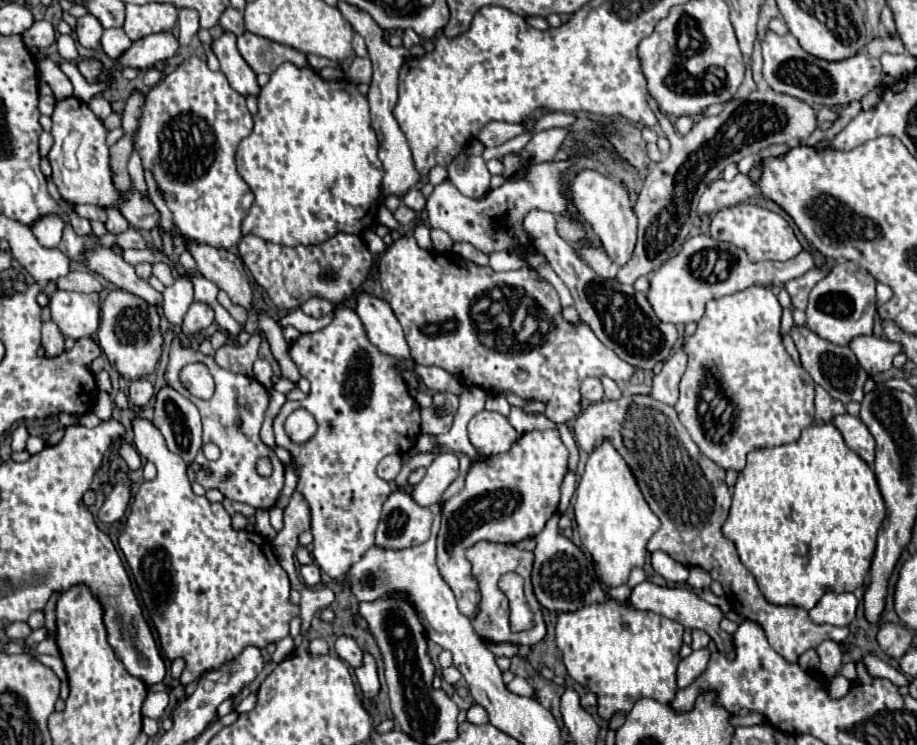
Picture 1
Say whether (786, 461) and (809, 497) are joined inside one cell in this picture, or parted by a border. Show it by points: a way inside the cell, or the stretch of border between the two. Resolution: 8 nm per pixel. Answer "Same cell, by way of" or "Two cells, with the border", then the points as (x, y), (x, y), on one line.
Same cell, by way of (811, 493)

